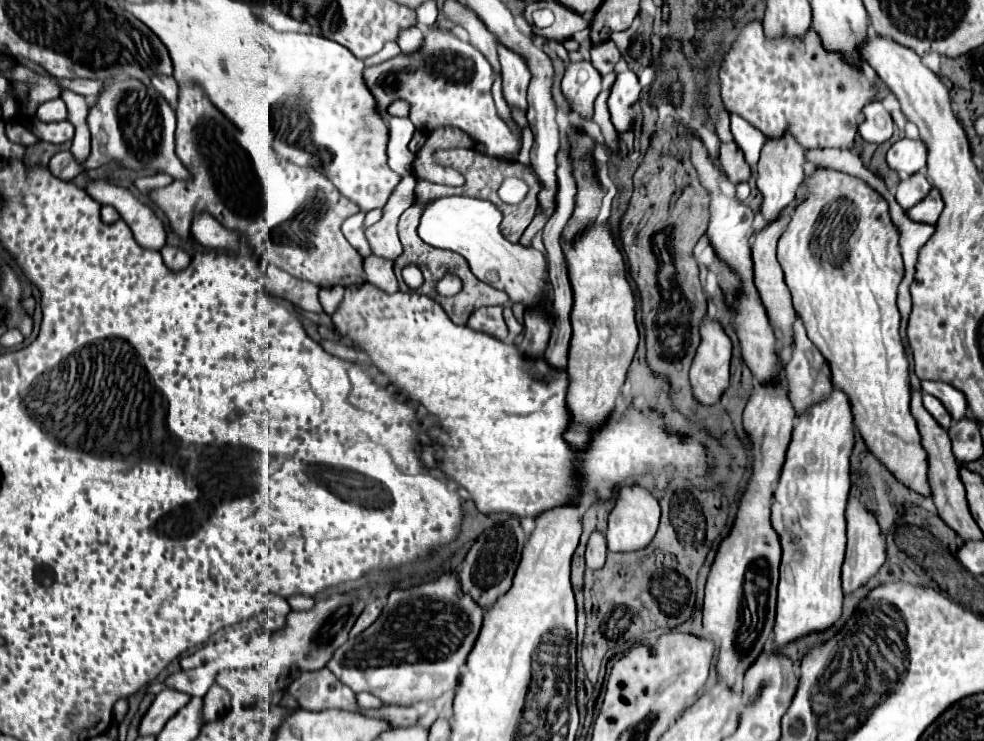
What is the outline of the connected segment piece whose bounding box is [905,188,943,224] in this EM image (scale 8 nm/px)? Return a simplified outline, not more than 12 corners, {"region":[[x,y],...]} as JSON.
{"region":[[933,188],[905,214],[911,220],[935,224],[943,200]]}

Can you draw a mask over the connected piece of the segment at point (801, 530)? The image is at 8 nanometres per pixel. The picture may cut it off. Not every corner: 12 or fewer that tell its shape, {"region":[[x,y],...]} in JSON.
{"region":[[853,414],[795,424],[771,520],[775,644],[841,616]]}

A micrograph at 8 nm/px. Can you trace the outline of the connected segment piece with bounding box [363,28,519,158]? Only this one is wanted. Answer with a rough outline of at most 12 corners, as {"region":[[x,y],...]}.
{"region":[[425,28],[417,54],[363,76],[383,116],[417,130],[455,126],[489,156],[519,152],[491,96],[491,64]]}

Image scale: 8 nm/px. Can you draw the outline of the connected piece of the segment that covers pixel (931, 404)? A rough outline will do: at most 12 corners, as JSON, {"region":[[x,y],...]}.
{"region":[[923,394],[923,406],[943,426],[951,426],[951,416],[947,414],[937,398]]}

